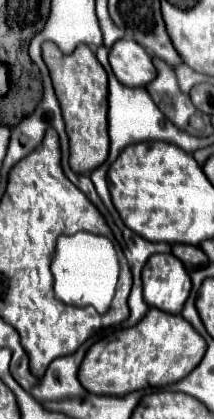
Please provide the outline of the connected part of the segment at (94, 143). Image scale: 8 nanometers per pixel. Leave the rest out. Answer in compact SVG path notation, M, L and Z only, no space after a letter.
M51 41L43 43L43 59L51 71L53 87L63 109L71 141L69 165L75 173L91 173L109 155L109 133L107 133L107 73L97 61L95 53L87 45L79 45L71 55L63 55Z

